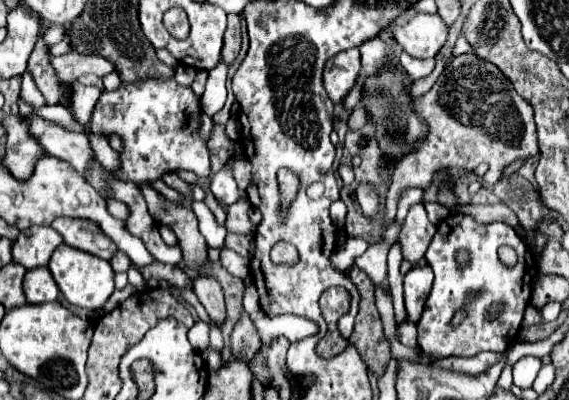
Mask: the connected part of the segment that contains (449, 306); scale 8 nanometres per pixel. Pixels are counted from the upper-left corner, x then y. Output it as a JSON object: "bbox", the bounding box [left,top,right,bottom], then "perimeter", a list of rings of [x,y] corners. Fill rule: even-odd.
{"bbox":[416,215,536,359],"perimeter":[[[452,215],[438,225],[438,231],[436,231],[428,251],[426,251],[426,261],[434,271],[434,285],[432,285],[432,291],[426,299],[422,319],[416,325],[418,327],[418,345],[424,353],[430,353],[436,359],[438,357],[450,357],[450,355],[472,357],[472,355],[478,355],[482,351],[502,353],[510,343],[514,343],[514,339],[518,335],[518,329],[520,329],[520,323],[522,323],[522,317],[524,317],[524,309],[530,303],[532,275],[536,273],[536,265],[534,265],[534,257],[530,255],[528,247],[522,245],[522,239],[518,237],[518,233],[510,225],[500,223],[500,221],[490,223],[490,225],[480,225],[470,217]],[[500,245],[510,245],[516,251],[518,263],[514,267],[508,267],[498,259],[496,251],[498,251]],[[462,249],[468,251],[468,263],[464,267],[460,267],[458,261],[456,261],[456,253],[462,251]],[[494,303],[504,303],[506,309],[496,319],[488,319],[486,313],[488,313],[490,305],[494,305]],[[462,308],[467,312],[466,321],[458,327],[452,327],[450,319],[452,319],[454,311]]]}

